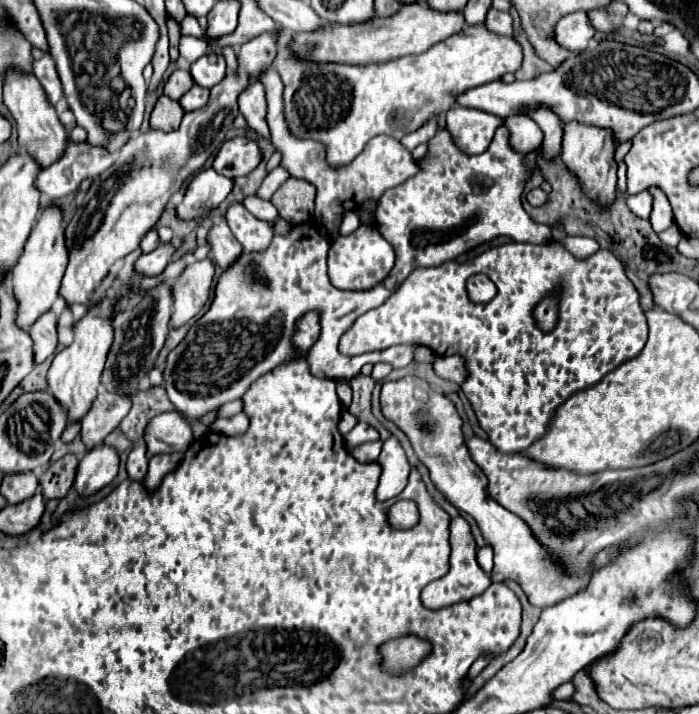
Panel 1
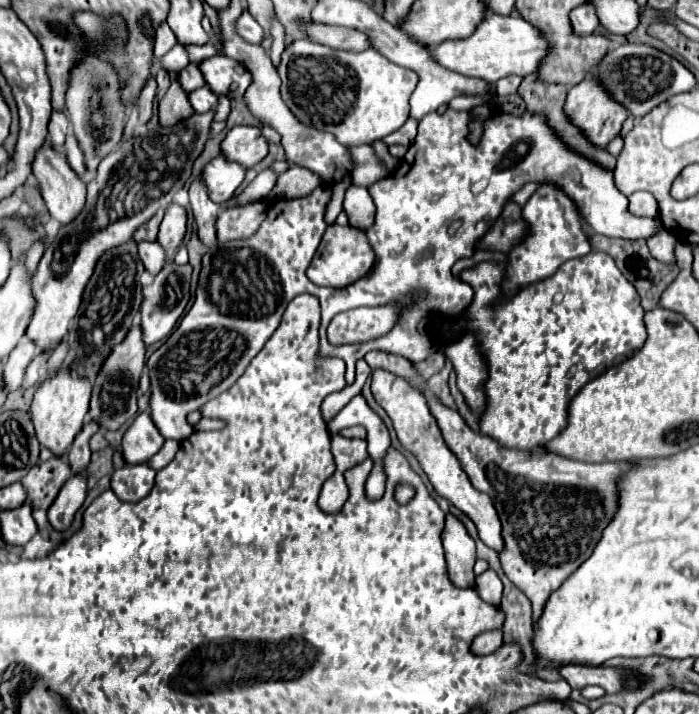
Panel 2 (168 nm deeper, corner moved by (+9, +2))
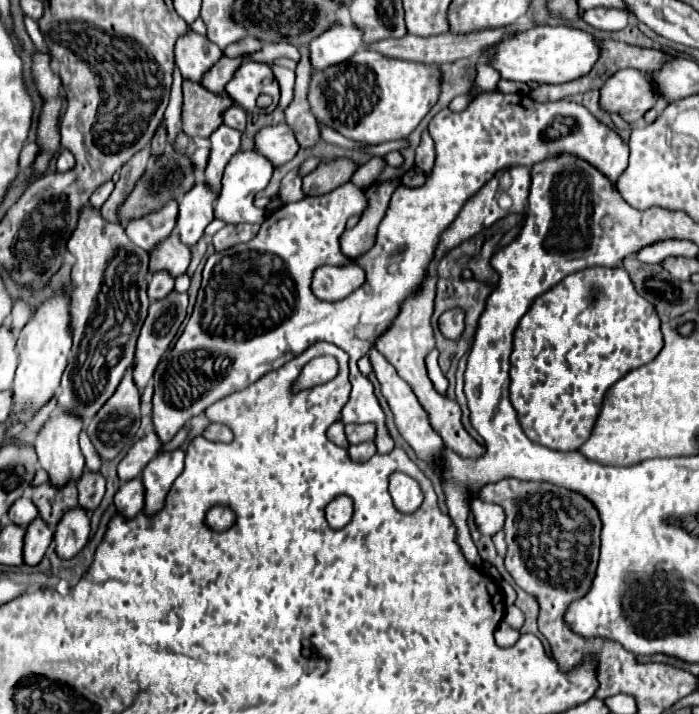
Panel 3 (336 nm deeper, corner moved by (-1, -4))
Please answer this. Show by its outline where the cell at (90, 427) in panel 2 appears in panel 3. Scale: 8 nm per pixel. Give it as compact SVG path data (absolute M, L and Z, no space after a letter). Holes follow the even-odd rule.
M86 470L82 474L82 480L78 480L76 486L78 486L78 500L80 500L80 506L84 510L92 512L100 506L100 502L104 498L104 492L106 492L104 484L106 484L106 480L100 472Z

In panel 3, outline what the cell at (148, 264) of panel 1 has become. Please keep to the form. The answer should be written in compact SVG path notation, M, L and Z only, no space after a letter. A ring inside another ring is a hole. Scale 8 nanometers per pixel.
M196 182L192 190L184 196L176 222L176 230L184 244L194 246L202 238L204 228L214 220L216 198L218 192L212 190L206 182Z

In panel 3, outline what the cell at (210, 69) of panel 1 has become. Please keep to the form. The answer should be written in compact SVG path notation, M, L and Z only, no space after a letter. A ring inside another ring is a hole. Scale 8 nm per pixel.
M248 60L246 64L242 64L242 68L238 68L234 80L230 80L230 84L226 86L226 94L230 94L232 100L240 104L248 114L260 114L264 110L256 104L258 96L270 94L274 98L274 108L276 100L280 98L280 86L268 64Z

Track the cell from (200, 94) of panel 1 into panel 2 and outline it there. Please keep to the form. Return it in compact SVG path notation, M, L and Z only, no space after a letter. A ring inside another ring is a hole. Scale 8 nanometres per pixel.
M208 86L188 92L188 100L192 102L194 112L204 112L204 110L210 110L216 106L216 94L212 90L208 90Z

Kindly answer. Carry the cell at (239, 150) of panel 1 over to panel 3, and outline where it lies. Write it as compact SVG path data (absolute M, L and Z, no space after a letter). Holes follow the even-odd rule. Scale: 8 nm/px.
M284 122L278 126L262 128L256 134L256 150L262 152L274 166L282 166L282 164L290 162L296 156L298 148L300 148L300 144L298 144L292 128Z

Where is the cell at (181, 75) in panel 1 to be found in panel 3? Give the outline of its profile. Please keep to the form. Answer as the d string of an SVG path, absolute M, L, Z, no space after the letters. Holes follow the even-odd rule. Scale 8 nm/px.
M238 56L238 58L220 58L210 72L206 72L206 80L202 80L204 88L210 88L210 92L224 92L226 84L232 80L234 72L242 66L242 62L246 60L246 56Z

